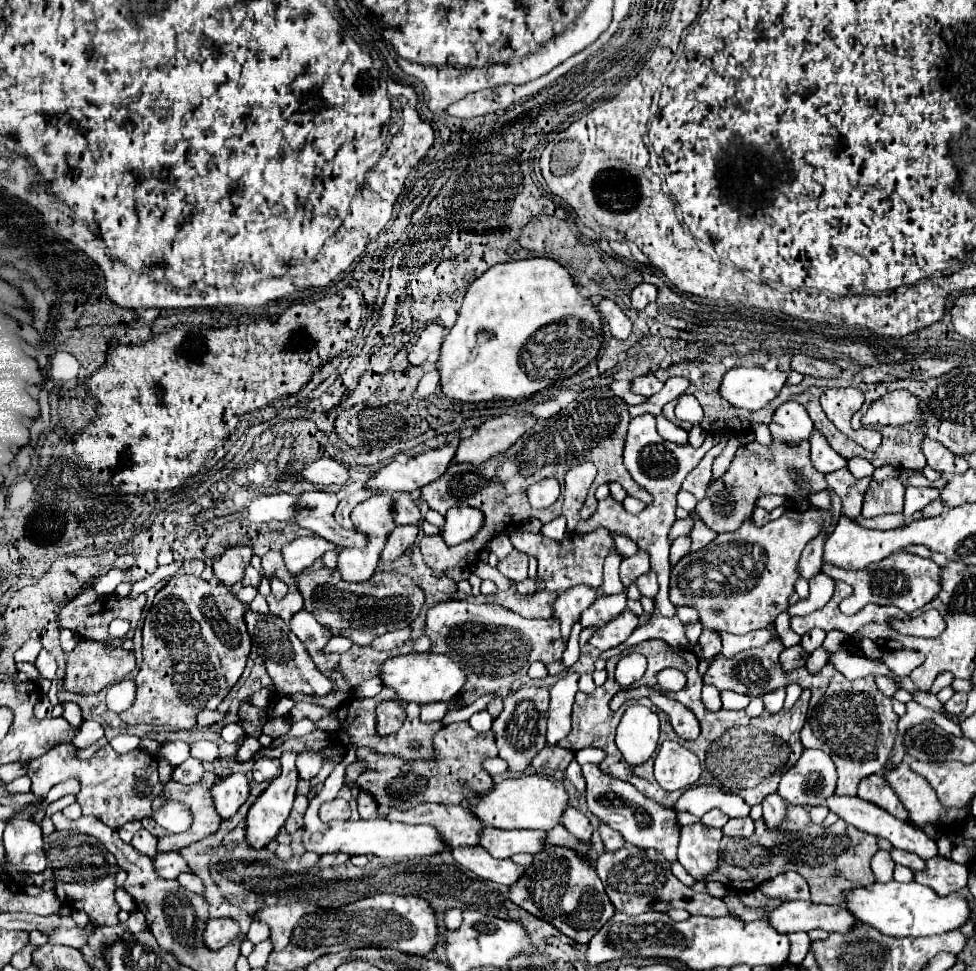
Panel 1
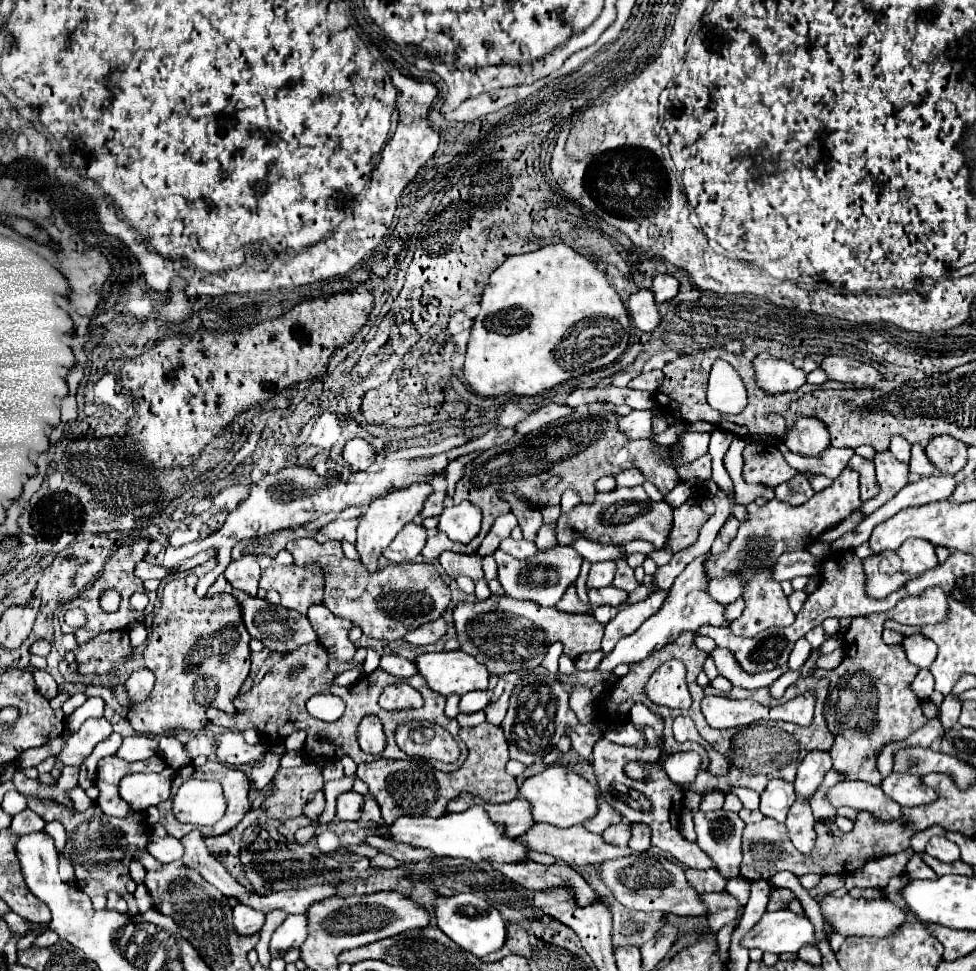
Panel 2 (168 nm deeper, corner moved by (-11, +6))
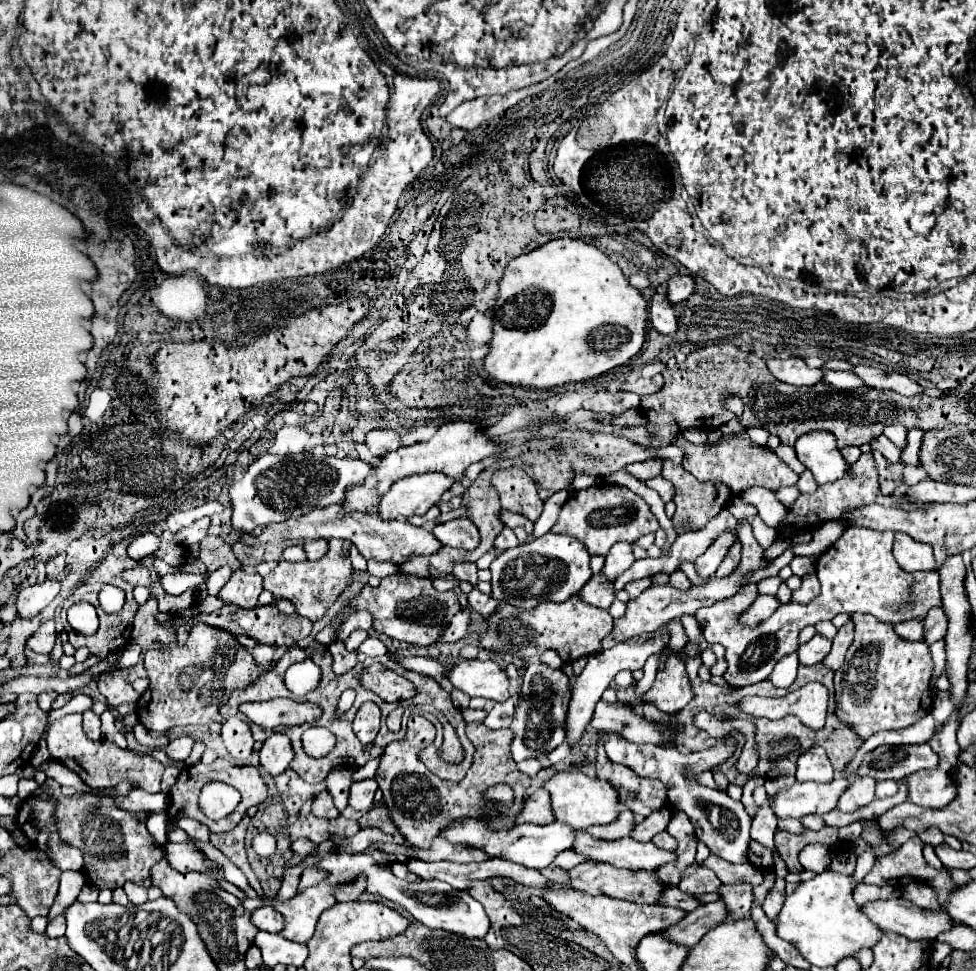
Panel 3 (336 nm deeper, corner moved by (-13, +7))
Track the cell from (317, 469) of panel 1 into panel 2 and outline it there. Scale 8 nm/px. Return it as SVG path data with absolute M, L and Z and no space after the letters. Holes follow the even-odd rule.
M359 436L349 440L345 450L343 450L343 458L349 462L349 466L353 470L365 470L365 468L369 468L373 464L373 460L375 460L375 454L377 452L373 450L373 446L367 440L359 438Z

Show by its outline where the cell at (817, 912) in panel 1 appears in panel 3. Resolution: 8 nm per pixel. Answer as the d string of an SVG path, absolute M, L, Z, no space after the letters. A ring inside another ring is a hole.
M897 897L887 901L871 901L859 907L881 931L897 933L907 939L935 939L943 929L951 927L951 919L941 913L923 911L911 901Z

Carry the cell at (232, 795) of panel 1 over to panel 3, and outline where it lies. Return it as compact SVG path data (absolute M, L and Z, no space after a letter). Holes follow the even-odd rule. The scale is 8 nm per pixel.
M279 733L271 735L259 751L259 763L271 777L277 777L279 773L283 773L289 767L291 759L293 759L291 741L289 737L281 737Z

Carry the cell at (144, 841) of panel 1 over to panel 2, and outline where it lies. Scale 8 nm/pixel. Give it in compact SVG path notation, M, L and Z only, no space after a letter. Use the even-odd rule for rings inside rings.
M151 836L149 844L147 844L147 850L149 850L151 856L155 856L163 864L175 862L183 856L183 844L173 836L165 836L165 838Z

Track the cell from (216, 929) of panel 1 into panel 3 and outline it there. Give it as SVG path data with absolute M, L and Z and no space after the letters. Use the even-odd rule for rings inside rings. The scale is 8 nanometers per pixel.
M259 907L251 913L251 923L259 931L279 933L279 929L283 929L283 915L277 913L273 907Z

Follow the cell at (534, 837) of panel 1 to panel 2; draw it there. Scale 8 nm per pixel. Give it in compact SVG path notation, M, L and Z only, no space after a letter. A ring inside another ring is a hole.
M535 824L525 836L521 836L521 840L537 852L545 852L555 856L557 860L563 860L567 866L577 868L577 866L587 866L587 864L601 864L605 860L613 860L613 858L623 858L629 854L635 854L631 848L619 848L613 844L607 844L603 840L603 836L591 834L587 832L583 826L571 826L571 828L557 828L557 826L549 826L549 824Z

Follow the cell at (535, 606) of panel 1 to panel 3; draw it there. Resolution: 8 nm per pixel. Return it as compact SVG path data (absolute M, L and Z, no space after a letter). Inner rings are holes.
M601 573L593 575L591 581L577 595L579 595L581 601L585 601L585 603L589 603L593 607L599 607L599 609L609 609L611 603L615 601L613 583L607 583Z

